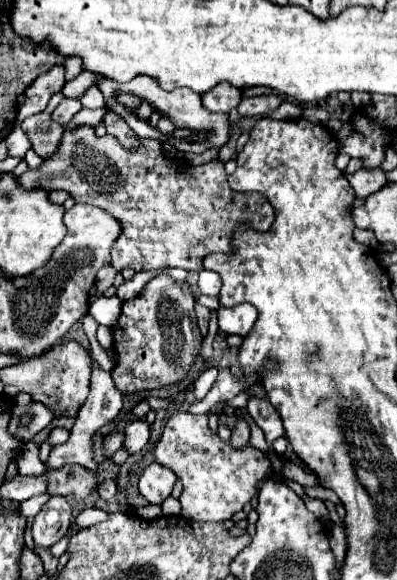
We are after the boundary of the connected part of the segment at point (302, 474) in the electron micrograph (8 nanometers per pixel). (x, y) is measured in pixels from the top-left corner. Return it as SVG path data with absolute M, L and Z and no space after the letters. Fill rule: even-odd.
M293 463L283 465L283 475L287 479L295 481L303 487L319 487L317 477L313 473L302 469L301 466L297 466Z

